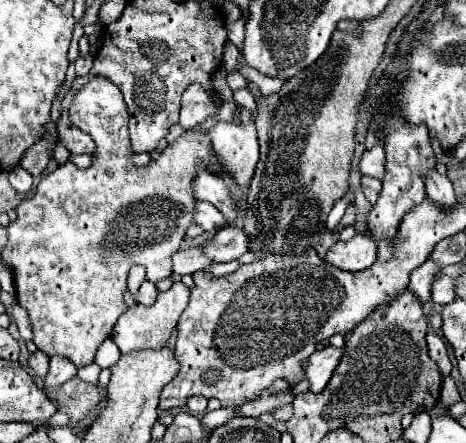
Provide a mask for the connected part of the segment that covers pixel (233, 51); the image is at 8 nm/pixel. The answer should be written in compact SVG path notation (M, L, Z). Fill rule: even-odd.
M226 42L224 46L224 68L226 72L236 72L236 64L238 64L238 48L232 42Z

